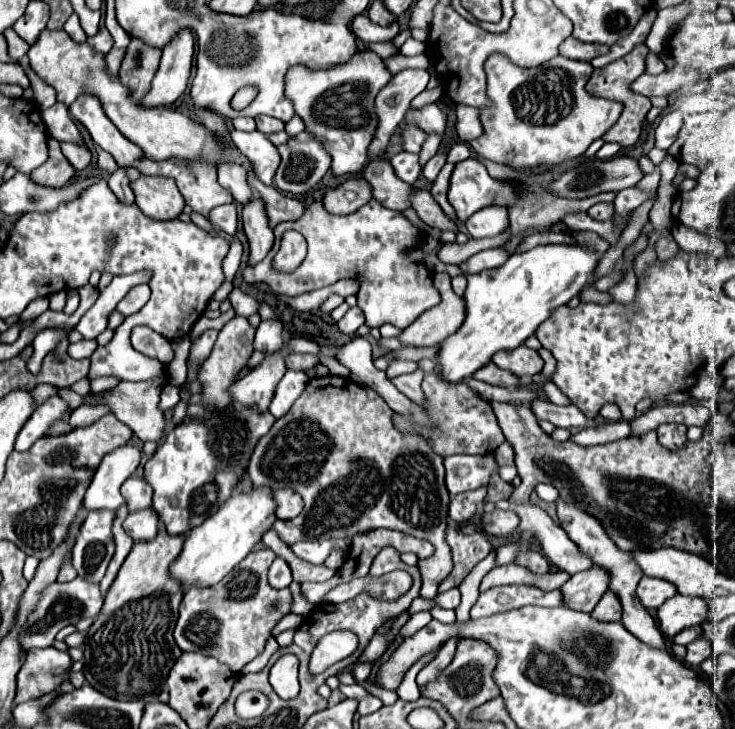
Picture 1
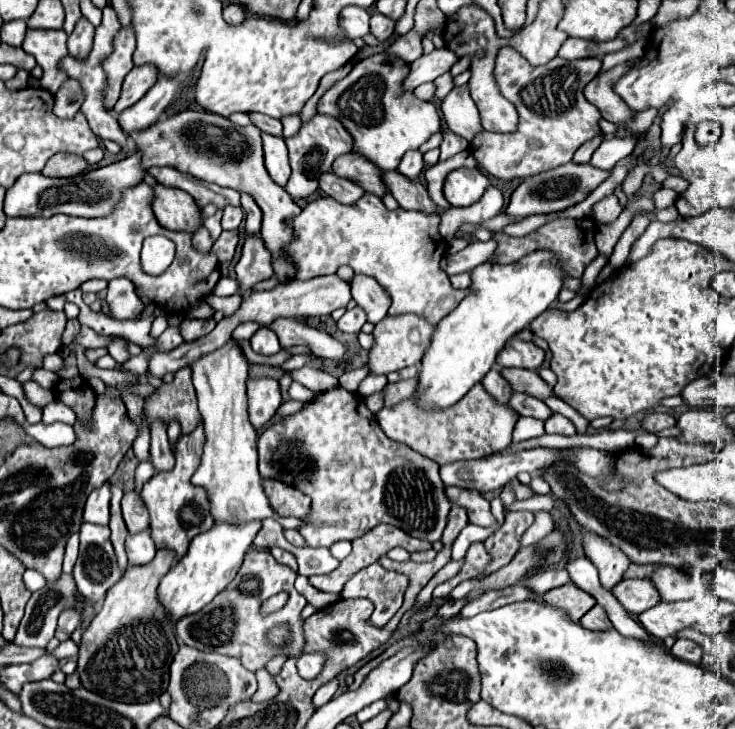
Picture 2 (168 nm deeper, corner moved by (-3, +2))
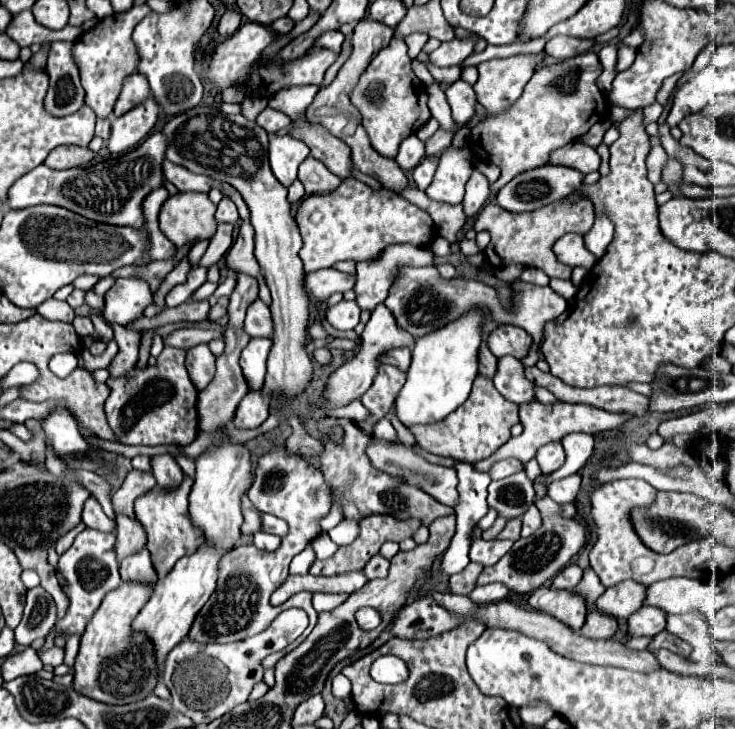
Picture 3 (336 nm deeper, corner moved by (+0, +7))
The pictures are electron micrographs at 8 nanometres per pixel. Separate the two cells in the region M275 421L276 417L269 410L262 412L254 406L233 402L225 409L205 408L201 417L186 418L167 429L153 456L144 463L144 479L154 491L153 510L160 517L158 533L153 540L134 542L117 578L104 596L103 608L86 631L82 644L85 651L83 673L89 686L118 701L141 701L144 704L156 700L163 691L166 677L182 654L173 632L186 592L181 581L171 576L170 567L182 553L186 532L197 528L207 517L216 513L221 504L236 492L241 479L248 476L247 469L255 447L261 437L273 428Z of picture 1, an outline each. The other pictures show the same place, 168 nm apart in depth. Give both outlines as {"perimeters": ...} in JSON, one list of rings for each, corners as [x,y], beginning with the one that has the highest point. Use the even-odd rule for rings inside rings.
{"perimeters":[[[[233,402],[225,409],[205,408],[201,417],[186,418],[169,427],[153,456],[144,463],[144,479],[153,488],[152,506],[170,535],[182,536],[197,528],[207,517],[229,500],[241,479],[248,476],[250,459],[261,437],[273,428],[276,417],[269,410],[262,412],[254,406]]],[[[160,523],[153,540],[134,542],[117,578],[104,596],[103,608],[86,631],[82,644],[86,683],[106,697],[144,704],[156,700],[166,686],[166,677],[182,654],[173,632],[186,588],[171,576],[170,567],[181,555],[185,538],[185,535],[170,535]]]]}

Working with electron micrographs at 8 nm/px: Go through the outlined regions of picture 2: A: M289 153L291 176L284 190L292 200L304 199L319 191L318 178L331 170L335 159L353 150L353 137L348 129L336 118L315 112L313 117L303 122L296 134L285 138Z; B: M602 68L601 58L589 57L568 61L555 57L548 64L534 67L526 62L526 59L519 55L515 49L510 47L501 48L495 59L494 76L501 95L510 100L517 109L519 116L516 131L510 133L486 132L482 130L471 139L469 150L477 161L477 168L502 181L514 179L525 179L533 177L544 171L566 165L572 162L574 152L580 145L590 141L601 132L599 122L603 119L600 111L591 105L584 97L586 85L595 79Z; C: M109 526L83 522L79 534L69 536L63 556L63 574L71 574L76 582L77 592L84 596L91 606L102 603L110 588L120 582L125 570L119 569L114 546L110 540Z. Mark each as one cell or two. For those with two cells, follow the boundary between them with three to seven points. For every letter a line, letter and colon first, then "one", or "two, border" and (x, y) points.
A: one
B: one
C: two, border (79, 534), (78, 553), (71, 574)

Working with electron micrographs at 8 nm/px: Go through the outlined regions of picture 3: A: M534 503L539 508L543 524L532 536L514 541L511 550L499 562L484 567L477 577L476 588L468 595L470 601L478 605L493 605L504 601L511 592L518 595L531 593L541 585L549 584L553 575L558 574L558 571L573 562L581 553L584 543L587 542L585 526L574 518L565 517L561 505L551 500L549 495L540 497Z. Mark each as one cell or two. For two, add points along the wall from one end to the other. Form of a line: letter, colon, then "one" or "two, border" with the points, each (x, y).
A: two, border (476, 585), (499, 582), (510, 592)

